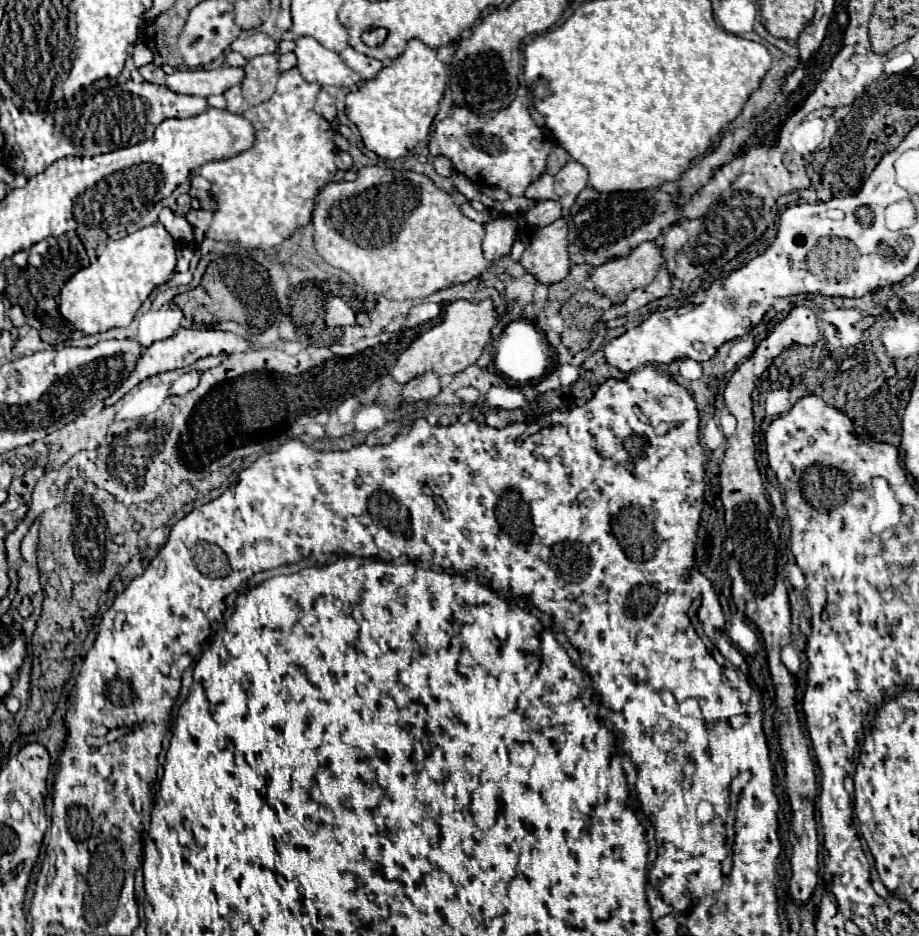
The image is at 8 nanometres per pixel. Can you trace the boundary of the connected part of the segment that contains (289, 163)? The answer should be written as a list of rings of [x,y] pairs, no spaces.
[[[296,68],[290,72],[282,72],[274,96],[268,102],[250,108],[250,112],[244,112],[244,116],[250,118],[256,126],[254,146],[240,156],[220,162],[208,162],[200,168],[200,176],[204,176],[212,184],[212,198],[218,204],[214,220],[206,232],[208,238],[240,242],[246,248],[272,248],[290,238],[296,228],[310,222],[314,198],[318,196],[320,188],[334,178],[338,170],[334,164],[337,152],[334,130],[324,118],[318,118],[318,114],[314,112],[318,92],[320,86],[306,82]]]

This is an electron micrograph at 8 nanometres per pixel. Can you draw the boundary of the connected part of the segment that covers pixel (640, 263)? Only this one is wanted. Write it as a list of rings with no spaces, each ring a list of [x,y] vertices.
[[[644,242],[628,256],[614,256],[596,266],[590,278],[600,294],[608,296],[612,304],[620,304],[634,288],[650,284],[662,262],[662,248],[656,242]]]

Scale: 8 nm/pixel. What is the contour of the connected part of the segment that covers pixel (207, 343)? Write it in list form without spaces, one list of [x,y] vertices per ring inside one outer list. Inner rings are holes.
[[[180,328],[180,332],[176,332],[174,336],[170,336],[166,340],[154,342],[146,350],[146,354],[142,354],[142,358],[138,360],[138,366],[134,368],[134,374],[130,374],[130,378],[126,378],[126,382],[106,400],[106,404],[114,404],[128,390],[132,390],[138,382],[146,380],[148,376],[190,366],[198,358],[204,358],[204,356],[218,356],[222,352],[244,352],[244,350],[250,350],[250,348],[252,348],[252,342],[246,340],[246,338],[242,338],[240,334],[234,334],[234,332],[224,332],[224,330],[214,330],[214,328],[204,328],[204,330],[198,330],[198,328]]]

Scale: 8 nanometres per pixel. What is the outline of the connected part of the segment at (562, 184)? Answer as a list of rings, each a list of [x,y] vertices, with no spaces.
[[[570,158],[566,162],[566,166],[554,176],[554,190],[556,190],[558,198],[560,198],[564,214],[568,214],[568,210],[576,202],[578,194],[586,186],[588,186],[588,170],[580,162]]]

